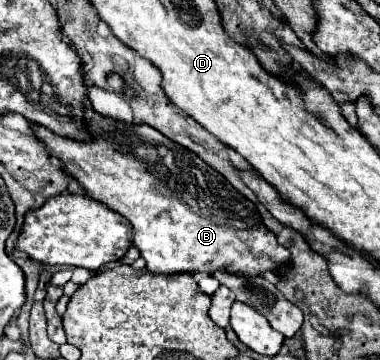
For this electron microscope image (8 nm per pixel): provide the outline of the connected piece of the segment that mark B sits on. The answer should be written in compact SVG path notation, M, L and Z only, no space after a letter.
M88 109L86 125L92 131L92 141L76 141L68 137L60 137L46 127L32 125L38 139L48 147L48 151L62 159L64 169L86 187L88 195L112 211L126 217L132 225L134 247L146 259L146 269L150 273L174 275L174 273L208 273L228 271L234 275L256 277L266 271L278 271L280 267L290 263L290 251L278 245L276 237L264 227L260 213L252 201L248 201L242 193L230 187L230 183L206 165L198 155L172 143L168 137L160 135L160 131L148 125L126 125L116 123L114 119L102 117L96 111Z

